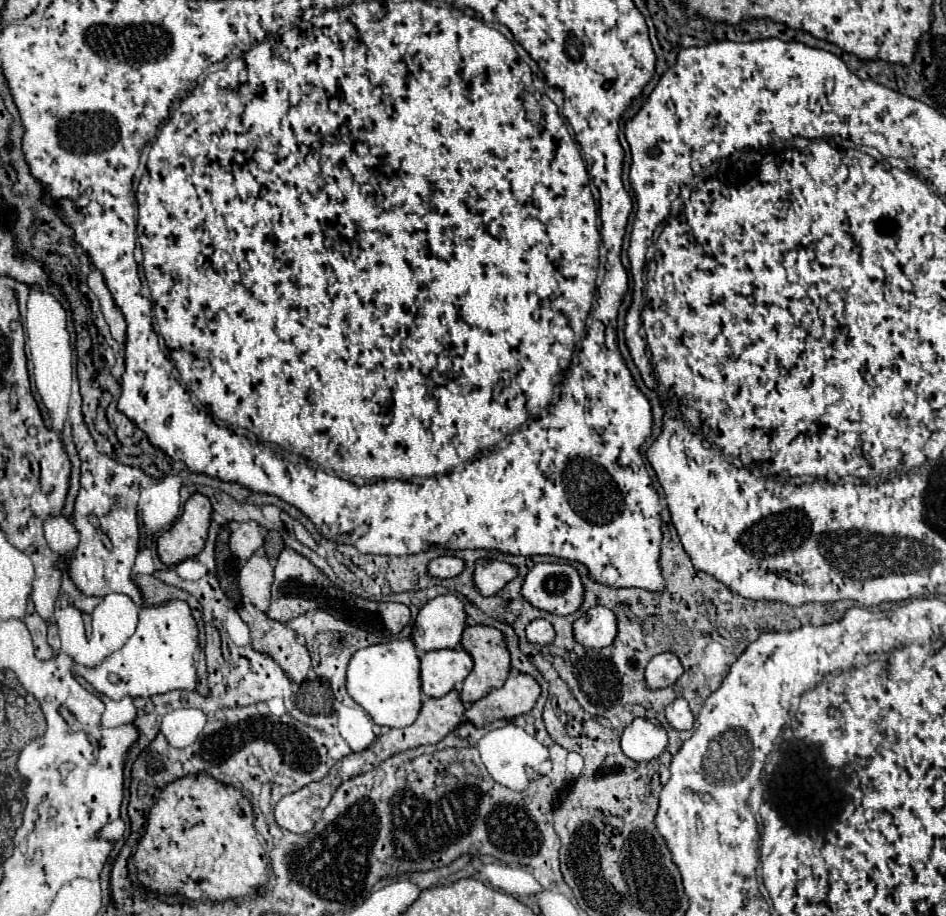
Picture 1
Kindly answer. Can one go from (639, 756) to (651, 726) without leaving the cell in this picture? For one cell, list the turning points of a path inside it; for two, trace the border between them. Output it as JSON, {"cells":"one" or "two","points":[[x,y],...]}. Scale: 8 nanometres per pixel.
{"cells":"one","points":[[642,741]]}

